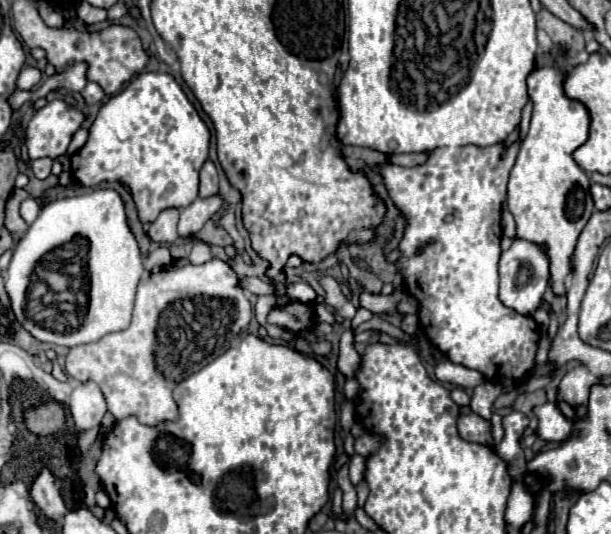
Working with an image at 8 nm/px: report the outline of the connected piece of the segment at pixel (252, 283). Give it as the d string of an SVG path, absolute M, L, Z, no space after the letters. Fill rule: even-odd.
M239 278L239 286L251 294L273 294L273 286L261 278Z

